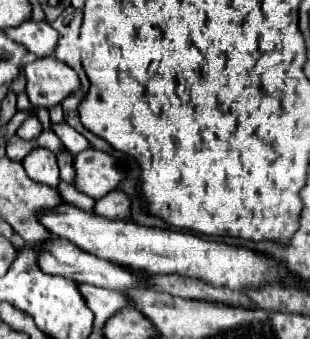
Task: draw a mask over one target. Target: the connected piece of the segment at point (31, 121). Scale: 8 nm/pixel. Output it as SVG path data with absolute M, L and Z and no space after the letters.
M26 118L24 120L24 124L20 126L20 130L18 130L18 136L20 138L24 138L24 140L32 140L34 136L38 136L42 132L42 124L40 124L40 120L38 118Z

